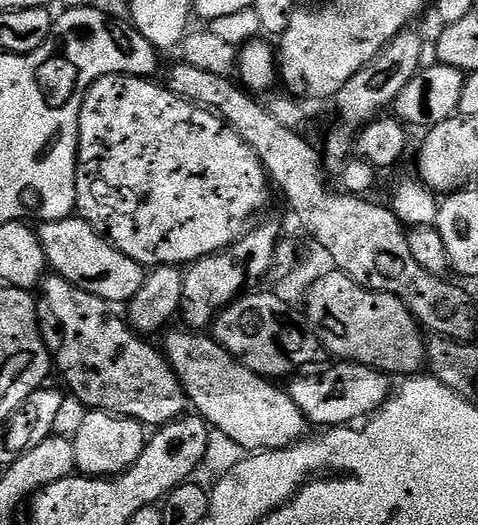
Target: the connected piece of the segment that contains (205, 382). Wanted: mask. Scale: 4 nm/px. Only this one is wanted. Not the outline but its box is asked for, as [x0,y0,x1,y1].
[163,329,307,452]

